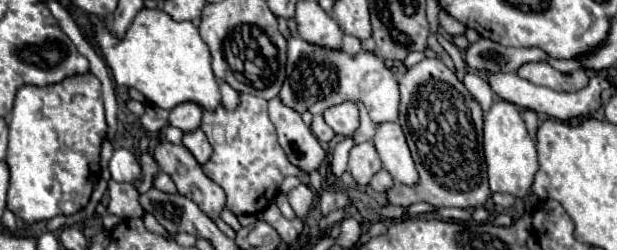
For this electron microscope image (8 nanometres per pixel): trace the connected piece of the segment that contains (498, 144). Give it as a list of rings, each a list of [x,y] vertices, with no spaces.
[[[495,101],[483,119],[483,153],[487,163],[487,177],[491,191],[511,193],[515,197],[525,197],[533,183],[533,175],[537,171],[537,151],[535,141],[531,139],[525,121],[515,103]]]

